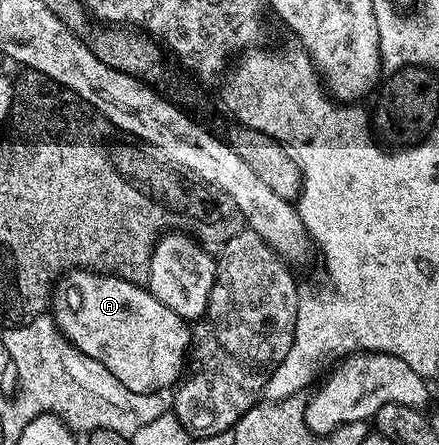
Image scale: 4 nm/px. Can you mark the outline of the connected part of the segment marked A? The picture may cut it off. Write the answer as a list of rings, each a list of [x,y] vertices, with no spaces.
[[[79,268],[71,271],[67,275],[66,281],[73,286],[74,289],[80,290],[80,303],[76,306],[76,311],[67,318],[66,315],[55,315],[54,321],[56,325],[62,328],[62,333],[73,346],[77,346],[79,350],[86,356],[96,358],[111,372],[114,376],[118,376],[118,380],[122,380],[122,384],[126,384],[126,388],[130,388],[130,392],[142,392],[143,394],[151,394],[153,392],[164,392],[169,388],[175,387],[179,383],[182,375],[186,370],[186,355],[190,349],[190,343],[194,337],[193,331],[188,331],[189,323],[182,316],[178,316],[174,312],[170,312],[170,308],[166,308],[166,304],[162,304],[162,300],[158,300],[143,285],[127,282],[121,278],[114,278],[111,274],[98,274],[91,270],[81,270]]]

